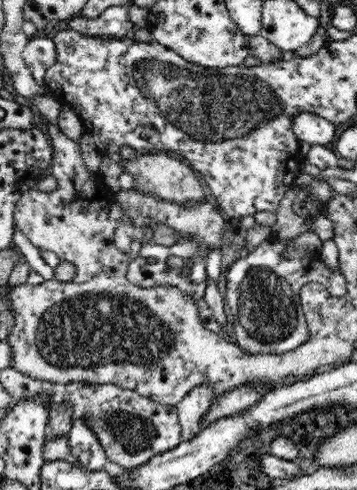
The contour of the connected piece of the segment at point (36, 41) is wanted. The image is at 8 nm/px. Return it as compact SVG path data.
M29 38L21 53L24 61L28 64L33 78L38 84L44 84L48 67L56 63L56 48L54 40L49 38Z

